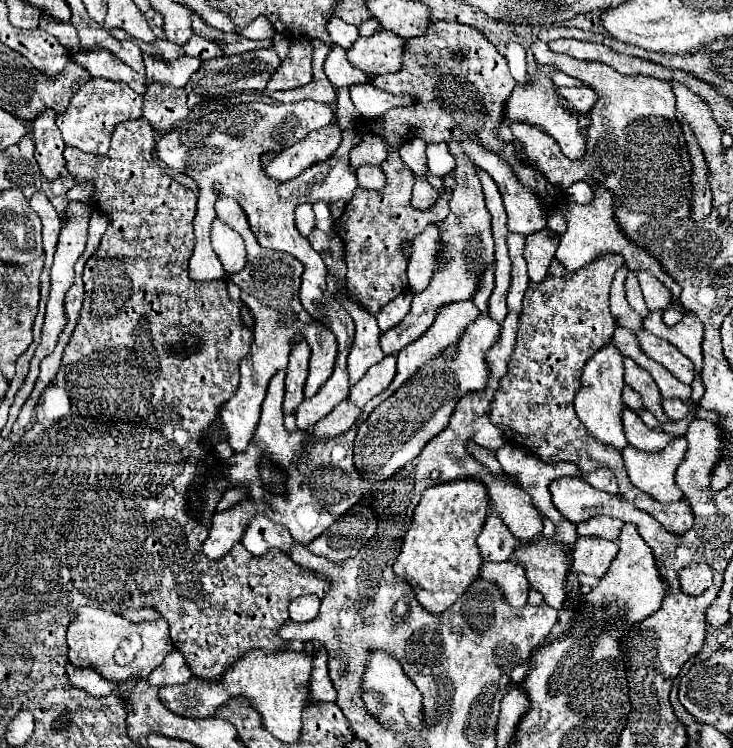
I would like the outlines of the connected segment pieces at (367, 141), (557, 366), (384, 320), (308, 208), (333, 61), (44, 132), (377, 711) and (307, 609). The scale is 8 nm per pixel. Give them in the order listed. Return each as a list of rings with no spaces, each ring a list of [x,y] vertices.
[[[364,134],[362,142],[352,148],[350,168],[356,174],[360,164],[380,164],[386,158],[386,142],[376,134]]]
[[[602,254],[596,262],[592,262],[592,266],[566,272],[554,258],[546,280],[542,283],[530,282],[522,300],[516,350],[510,358],[508,374],[502,378],[502,386],[492,400],[490,420],[504,432],[508,442],[524,446],[546,464],[570,460],[584,472],[592,472],[602,466],[612,468],[618,476],[620,494],[628,502],[650,512],[662,526],[666,526],[666,530],[684,534],[692,528],[694,520],[688,502],[656,502],[640,488],[632,486],[624,470],[620,450],[586,434],[572,406],[584,364],[612,338],[612,332],[616,330],[608,308],[608,290],[614,272],[622,264],[624,258],[620,258],[620,254]]]
[[[404,292],[400,296],[396,296],[394,300],[390,300],[378,314],[378,326],[382,332],[394,328],[396,324],[402,322],[402,318],[406,316],[406,312],[410,310],[410,300],[412,300],[412,292]]]
[[[300,204],[300,206],[296,208],[296,228],[300,230],[302,236],[310,236],[312,228],[314,228],[312,204]]]
[[[334,46],[324,62],[324,72],[328,76],[328,80],[332,82],[332,86],[342,88],[342,86],[350,86],[354,82],[368,82],[368,74],[364,74],[362,70],[354,68],[348,58],[346,58],[346,50],[340,46]]]
[[[44,110],[34,122],[34,158],[46,180],[54,182],[60,178],[66,162],[64,162],[64,140],[56,126],[56,112]]]
[[[374,652],[368,656],[368,668],[362,680],[364,704],[386,728],[394,732],[406,732],[408,728],[422,728],[422,696],[416,686],[406,678],[400,662],[386,652]]]
[[[316,595],[298,597],[289,604],[289,619],[295,622],[312,620],[318,614],[321,600]]]

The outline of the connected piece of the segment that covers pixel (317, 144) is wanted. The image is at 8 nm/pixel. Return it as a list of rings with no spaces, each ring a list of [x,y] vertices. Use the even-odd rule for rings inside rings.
[[[328,124],[320,130],[310,132],[304,140],[298,144],[282,150],[272,158],[266,166],[264,172],[268,172],[268,178],[276,182],[286,182],[298,176],[302,170],[312,166],[314,162],[326,160],[334,154],[334,150],[340,144],[340,128],[338,124]]]

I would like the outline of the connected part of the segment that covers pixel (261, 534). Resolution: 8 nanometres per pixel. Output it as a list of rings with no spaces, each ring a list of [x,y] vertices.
[[[256,516],[246,528],[242,544],[250,554],[264,556],[270,550],[280,550],[288,554],[294,540],[284,526],[268,520],[266,516]]]

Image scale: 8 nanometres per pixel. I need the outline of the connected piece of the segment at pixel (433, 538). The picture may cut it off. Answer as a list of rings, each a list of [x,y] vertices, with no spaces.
[[[454,480],[448,484],[436,484],[422,492],[422,500],[414,510],[412,526],[402,540],[402,548],[398,560],[394,564],[394,572],[404,576],[404,580],[412,586],[420,606],[432,614],[442,614],[448,610],[464,592],[466,588],[478,578],[482,556],[476,546],[476,536],[482,530],[482,524],[488,514],[488,494],[478,480]]]

